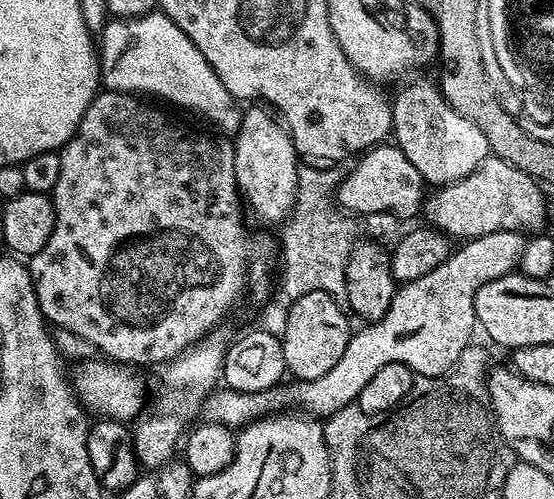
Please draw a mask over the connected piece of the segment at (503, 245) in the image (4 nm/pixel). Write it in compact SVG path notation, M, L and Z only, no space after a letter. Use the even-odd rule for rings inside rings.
M493 231L489 235L464 240L441 267L433 267L421 279L402 282L389 303L389 311L380 321L356 328L349 339L349 347L341 360L321 379L292 380L292 385L280 383L265 391L235 391L226 387L212 389L204 399L201 417L204 421L232 427L249 425L272 413L282 413L294 407L316 419L326 419L341 407L356 404L361 387L385 367L385 363L405 363L411 372L421 377L445 375L461 359L461 351L472 344L471 332L476 332L475 296L485 283L516 272L525 237L522 232Z

